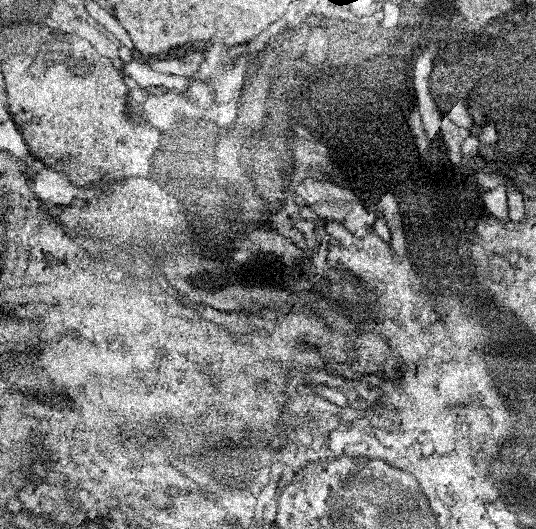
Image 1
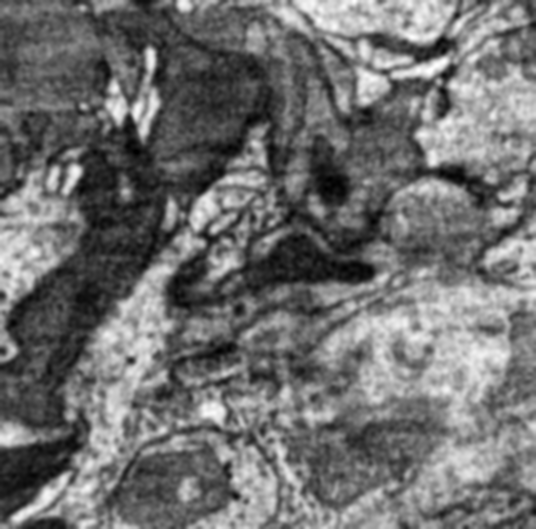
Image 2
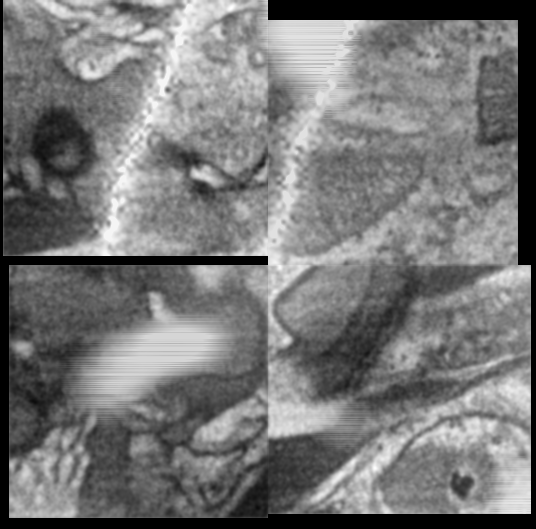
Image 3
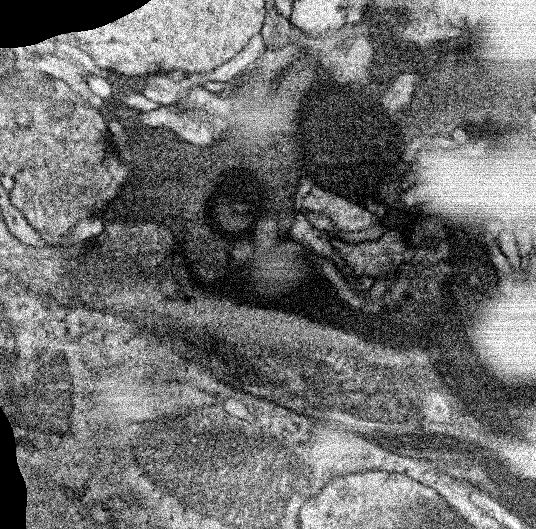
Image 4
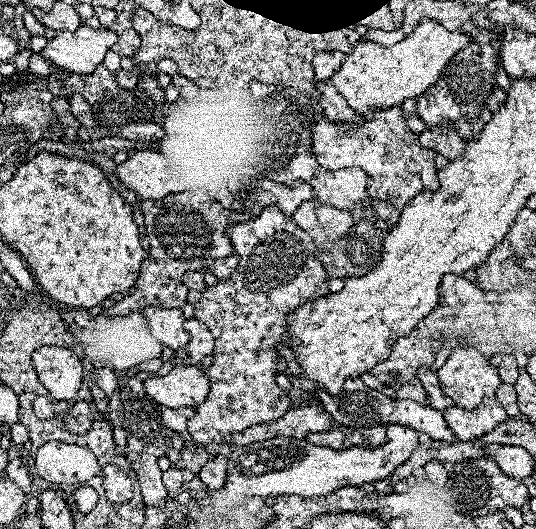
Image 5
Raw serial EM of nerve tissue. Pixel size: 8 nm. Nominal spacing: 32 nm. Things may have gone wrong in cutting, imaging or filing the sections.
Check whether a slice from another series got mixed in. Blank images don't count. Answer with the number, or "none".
5

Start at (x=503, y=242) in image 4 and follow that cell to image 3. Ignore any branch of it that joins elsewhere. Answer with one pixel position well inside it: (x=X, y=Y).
(x=65, y=467)

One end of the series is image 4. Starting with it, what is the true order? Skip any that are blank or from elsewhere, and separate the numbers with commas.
4, 3, 2, 1

